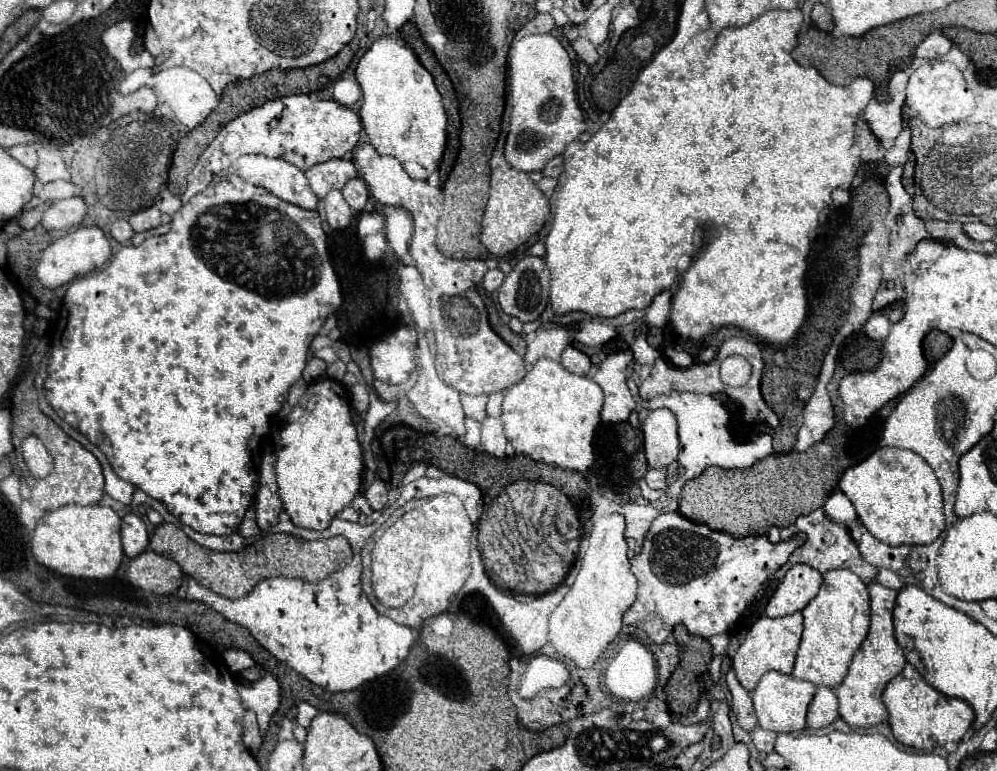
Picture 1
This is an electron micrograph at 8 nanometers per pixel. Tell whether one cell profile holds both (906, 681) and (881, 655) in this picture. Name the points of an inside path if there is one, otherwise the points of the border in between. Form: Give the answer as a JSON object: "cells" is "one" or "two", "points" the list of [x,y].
{"cells":"two","points":[[888,721],[889,713],[882,701],[882,695],[886,685],[904,670],[907,663]]}

